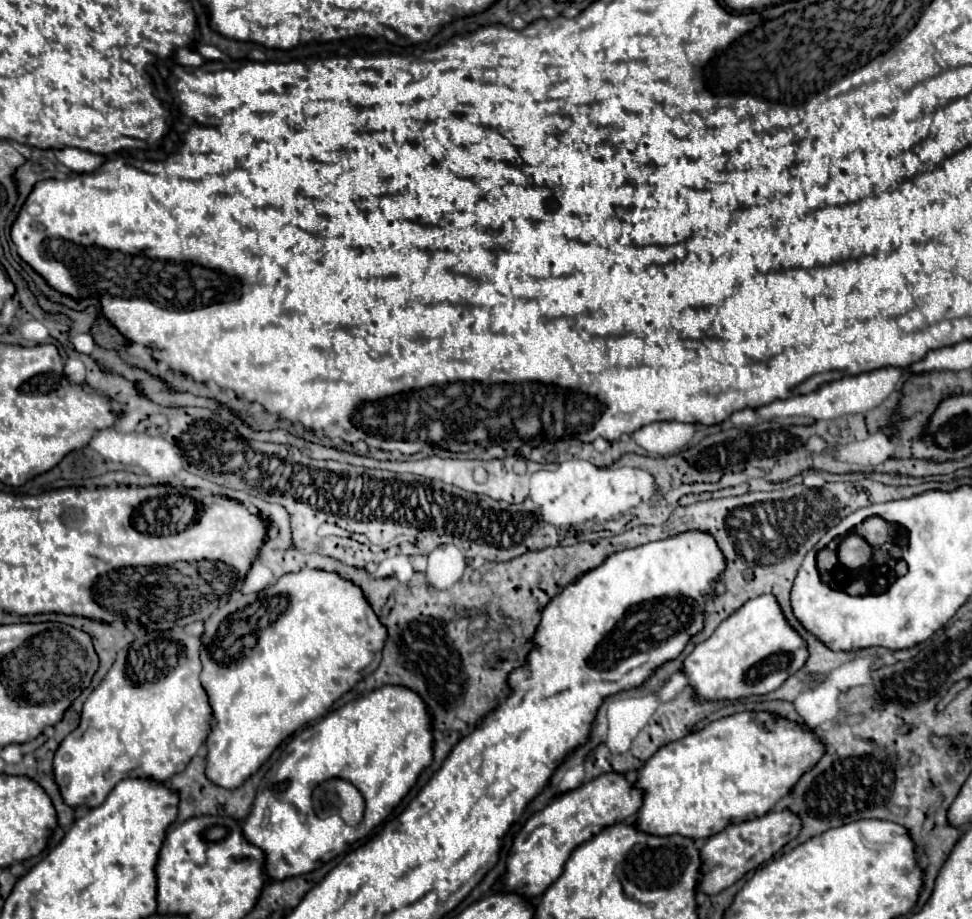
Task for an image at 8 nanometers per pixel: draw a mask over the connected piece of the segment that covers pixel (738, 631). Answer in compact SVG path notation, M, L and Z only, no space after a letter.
M763 594L753 598L741 606L733 616L729 616L721 626L713 632L713 636L699 646L685 658L685 674L689 676L697 698L701 700L737 700L747 698L753 694L767 694L777 690L787 678L797 674L809 658L807 642L793 630L773 594Z

